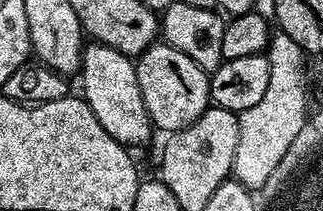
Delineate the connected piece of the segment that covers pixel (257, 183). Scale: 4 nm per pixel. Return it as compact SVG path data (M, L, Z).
M274 29L270 33L269 47L265 51L270 69L270 81L267 82L267 91L263 94L262 100L251 106L251 109L238 113L239 141L236 147L235 162L233 163L232 175L240 181L248 190L259 191L262 186L269 183L271 174L276 166L282 161L283 155L287 152L291 141L301 131L307 122L307 92L305 90L305 53L302 48L287 36L280 29Z

